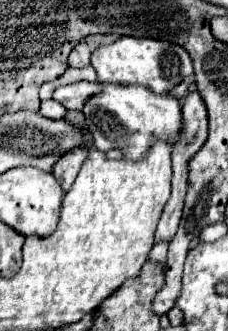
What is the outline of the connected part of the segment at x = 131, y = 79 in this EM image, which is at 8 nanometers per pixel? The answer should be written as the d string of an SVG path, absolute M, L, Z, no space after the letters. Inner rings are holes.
M120 37L118 41L98 47L92 53L90 65L96 69L98 79L104 83L138 83L150 87L154 93L168 93L172 87L194 73L188 51L170 41L148 39L148 37Z

